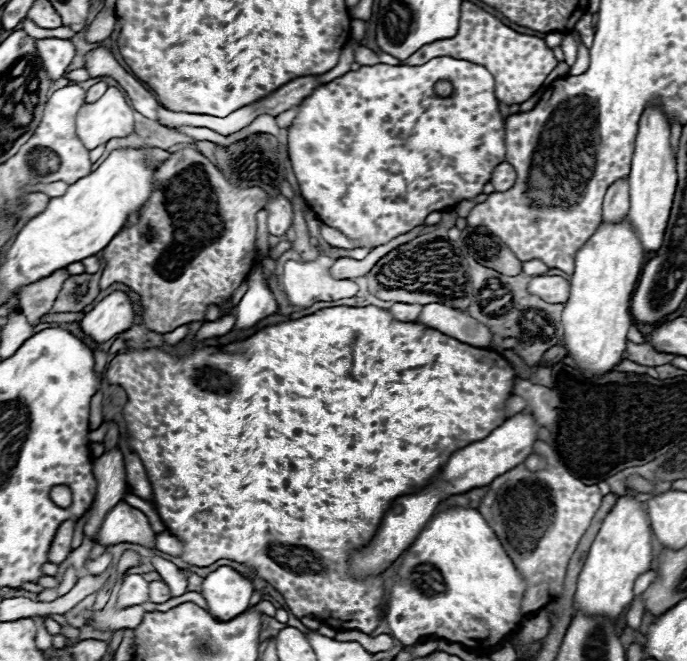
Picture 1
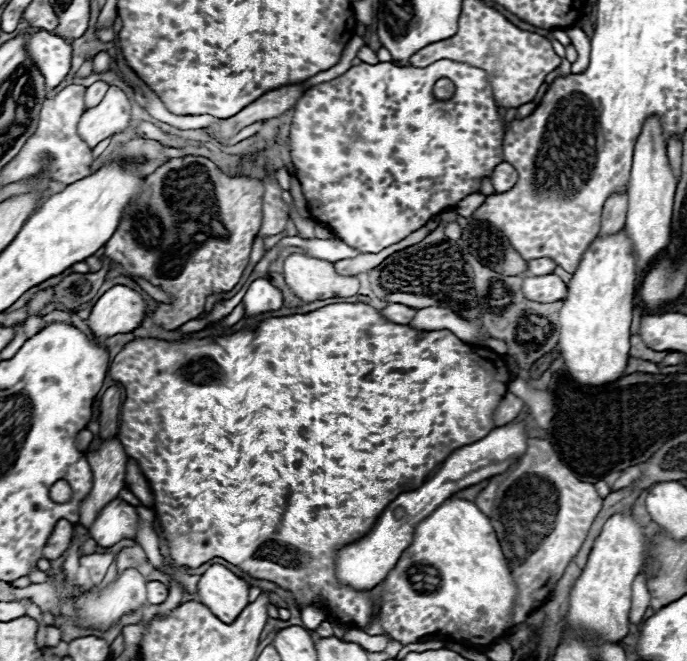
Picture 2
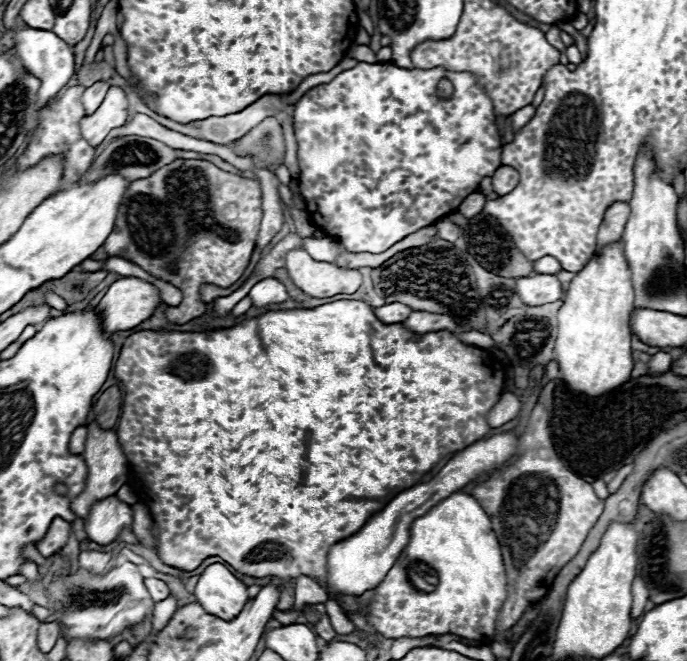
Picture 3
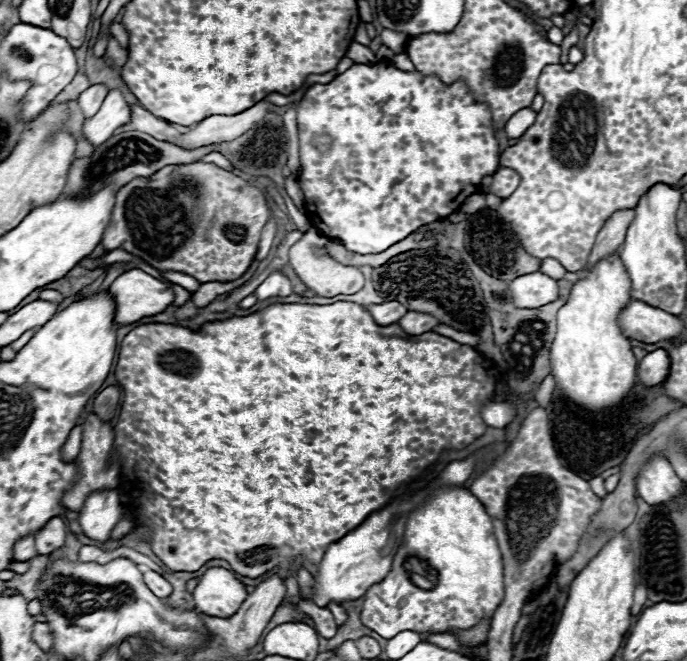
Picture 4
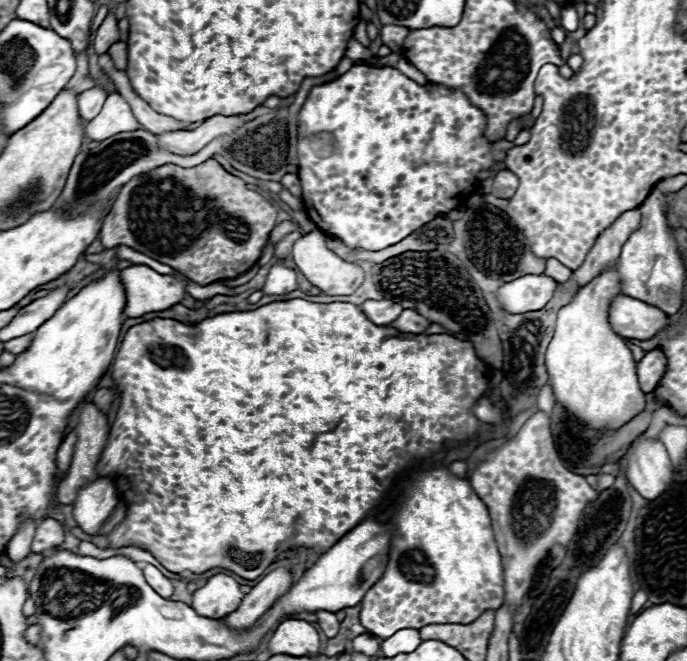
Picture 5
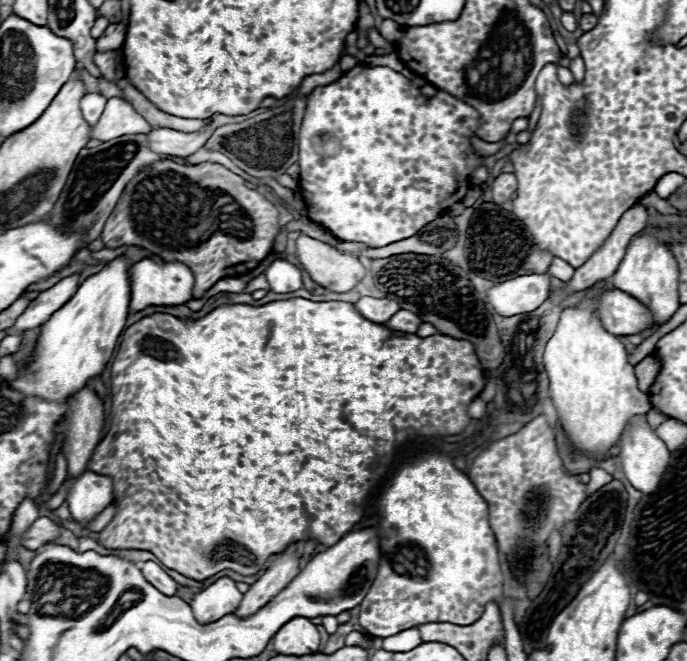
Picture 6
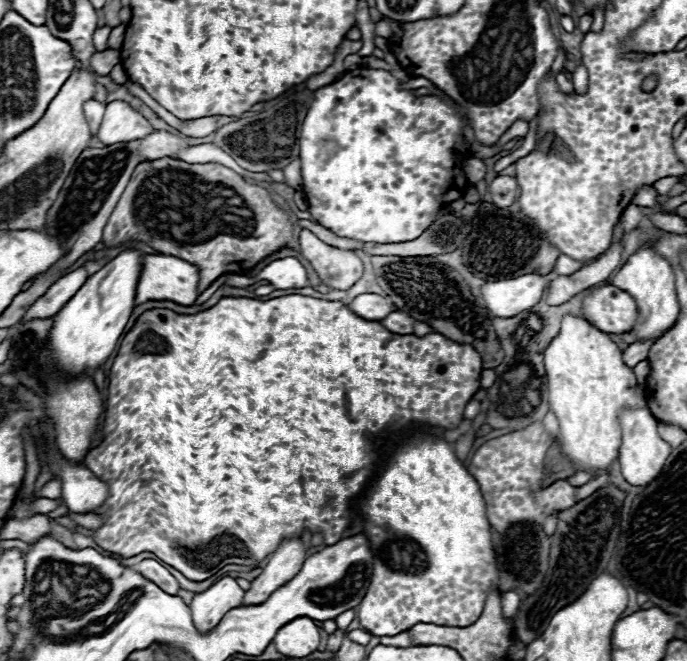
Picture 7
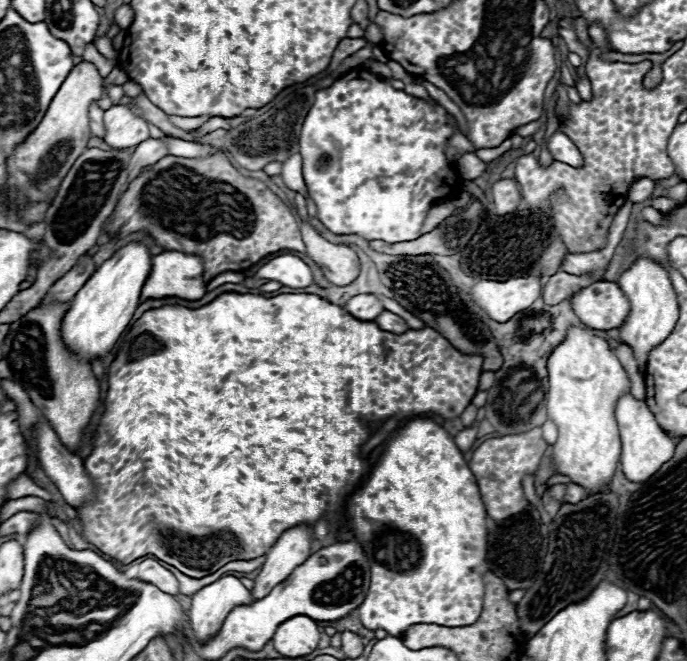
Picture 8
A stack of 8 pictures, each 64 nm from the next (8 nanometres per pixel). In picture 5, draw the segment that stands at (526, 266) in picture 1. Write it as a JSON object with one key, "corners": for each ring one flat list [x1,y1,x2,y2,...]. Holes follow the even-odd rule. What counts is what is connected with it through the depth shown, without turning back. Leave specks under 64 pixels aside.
{"corners":[[548,258,548,260,546,260,546,270,544,270,544,274,550,276,550,278,554,278,556,282,566,282,566,280,570,278,572,270,566,268,564,264,560,264,556,258]]}

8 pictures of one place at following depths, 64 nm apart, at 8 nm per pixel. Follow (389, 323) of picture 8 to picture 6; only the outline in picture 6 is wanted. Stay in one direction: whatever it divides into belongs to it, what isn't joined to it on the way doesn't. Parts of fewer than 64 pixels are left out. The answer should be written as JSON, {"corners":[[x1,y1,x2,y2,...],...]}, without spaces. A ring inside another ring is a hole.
{"corners":[[400,310,398,314,394,314,384,326,390,330,398,330,398,332,408,332,408,334,416,334,418,328,422,324,422,318,412,314,410,310]]}

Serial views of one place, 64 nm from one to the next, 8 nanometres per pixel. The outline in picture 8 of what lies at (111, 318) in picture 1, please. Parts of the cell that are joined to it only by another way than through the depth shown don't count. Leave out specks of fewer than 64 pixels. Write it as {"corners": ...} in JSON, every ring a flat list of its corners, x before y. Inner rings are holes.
{"corners":[[168,250,152,258,152,270,142,286,140,302,166,296,200,300,204,292,206,284,202,280,202,260,198,256]]}

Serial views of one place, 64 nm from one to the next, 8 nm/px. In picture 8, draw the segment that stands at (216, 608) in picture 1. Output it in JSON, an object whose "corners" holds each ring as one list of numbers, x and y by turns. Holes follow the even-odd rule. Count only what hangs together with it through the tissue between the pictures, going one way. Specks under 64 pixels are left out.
{"corners":[[222,576,210,586,198,590,192,596,192,606,188,610,196,638,200,642,206,642,216,636,230,610,246,604,252,604,250,590,246,590,234,576]]}

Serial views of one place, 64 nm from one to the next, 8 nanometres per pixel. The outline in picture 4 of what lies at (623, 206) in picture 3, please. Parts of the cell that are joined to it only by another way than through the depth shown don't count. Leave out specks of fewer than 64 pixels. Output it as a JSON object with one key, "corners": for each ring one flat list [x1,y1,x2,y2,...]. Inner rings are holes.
{"corners":[[626,208,626,210,616,210,608,220,606,224,602,226,602,230,598,232,598,238,596,238,596,244,588,256,588,266,590,268,594,262,614,254,620,250,622,242,624,242,624,236,626,236,626,230,630,226,630,222,634,220,634,210,632,208]]}

